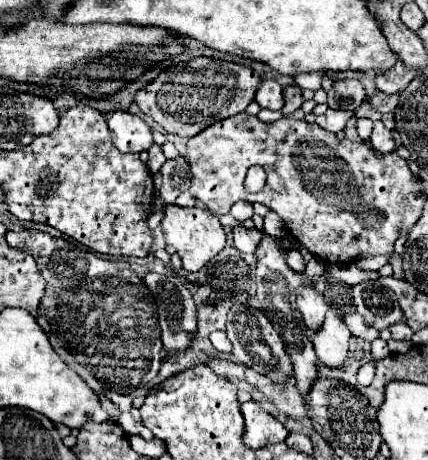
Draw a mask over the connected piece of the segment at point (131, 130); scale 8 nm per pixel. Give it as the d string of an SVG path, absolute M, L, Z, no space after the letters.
M116 109L108 113L106 123L112 133L112 143L122 153L140 153L150 149L150 145L154 143L152 129L138 115Z

